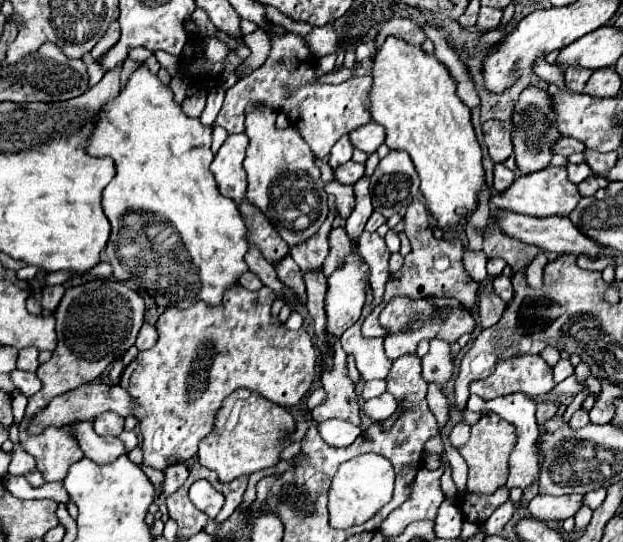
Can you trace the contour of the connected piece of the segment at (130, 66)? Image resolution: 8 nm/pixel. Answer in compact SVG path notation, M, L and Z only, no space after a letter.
M126 59L126 61L124 61L124 65L122 65L122 71L120 76L121 89L127 83L130 75L132 75L132 73L134 73L134 71L136 71L138 67L140 67L140 63L138 63L138 61L132 61L132 59Z

